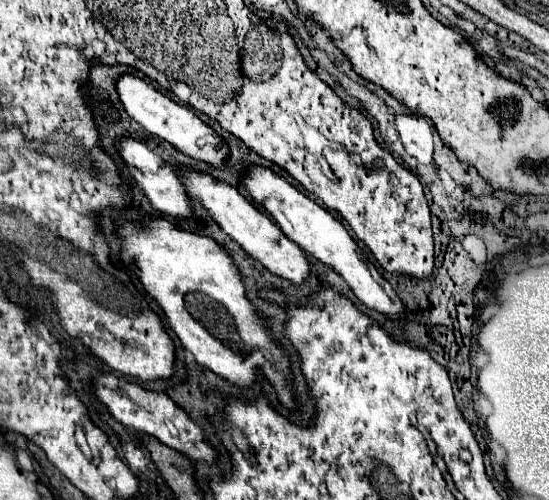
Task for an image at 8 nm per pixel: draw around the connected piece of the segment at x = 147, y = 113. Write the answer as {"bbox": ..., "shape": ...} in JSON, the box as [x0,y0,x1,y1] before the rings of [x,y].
{"bbox":[115,74,227,166],"shape":[[[121,74],[115,80],[115,90],[119,94],[119,100],[125,108],[125,112],[139,122],[147,132],[171,142],[175,148],[179,148],[183,154],[203,160],[211,166],[219,166],[223,162],[223,158],[227,156],[227,146],[223,142],[221,136],[217,136],[213,132],[211,126],[207,126],[203,120],[199,120],[189,108],[175,104],[171,98],[167,98],[165,94],[161,94],[159,90],[155,90],[151,84],[147,84],[145,80],[133,76],[133,74]]]}

